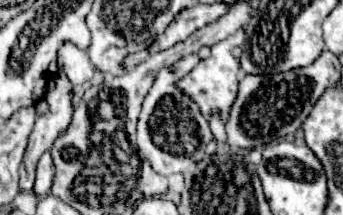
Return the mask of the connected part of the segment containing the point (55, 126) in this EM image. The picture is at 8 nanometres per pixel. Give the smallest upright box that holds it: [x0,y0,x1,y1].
[20,73,74,191]

